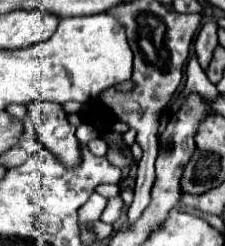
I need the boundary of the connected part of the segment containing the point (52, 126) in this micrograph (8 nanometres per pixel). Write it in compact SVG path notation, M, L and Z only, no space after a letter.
M30 102L30 120L36 126L40 142L56 156L74 168L80 162L80 144L76 138L76 128L68 122L66 112L56 102Z

